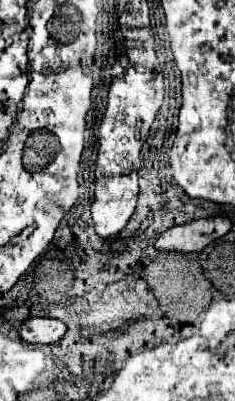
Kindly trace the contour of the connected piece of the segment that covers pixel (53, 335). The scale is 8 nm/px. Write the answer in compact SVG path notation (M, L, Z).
M29 317L27 321L21 323L19 327L19 337L27 343L57 343L63 333L67 331L67 327L57 321L57 319L49 319L49 317Z

